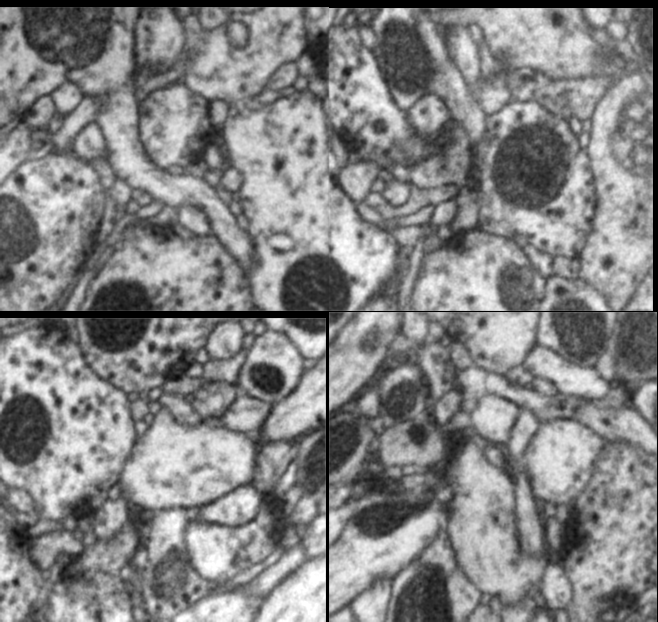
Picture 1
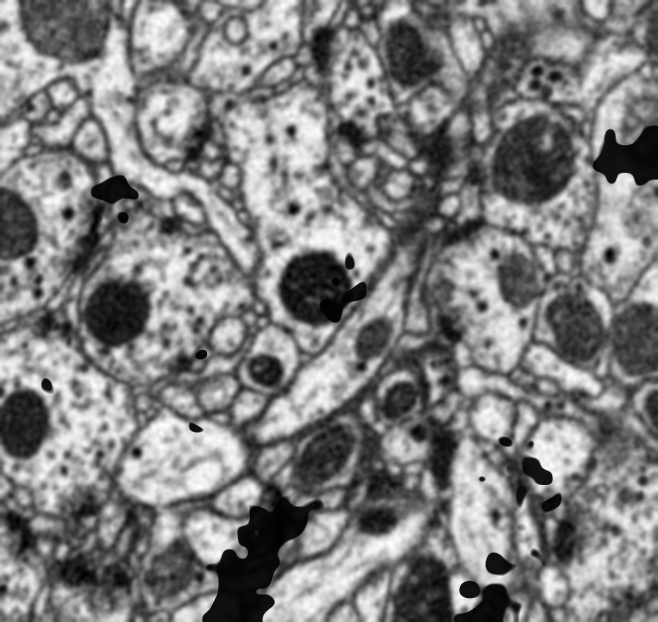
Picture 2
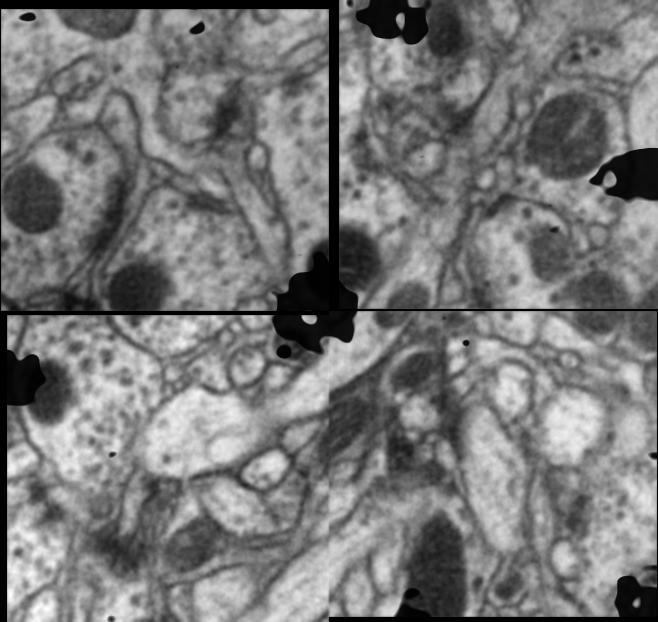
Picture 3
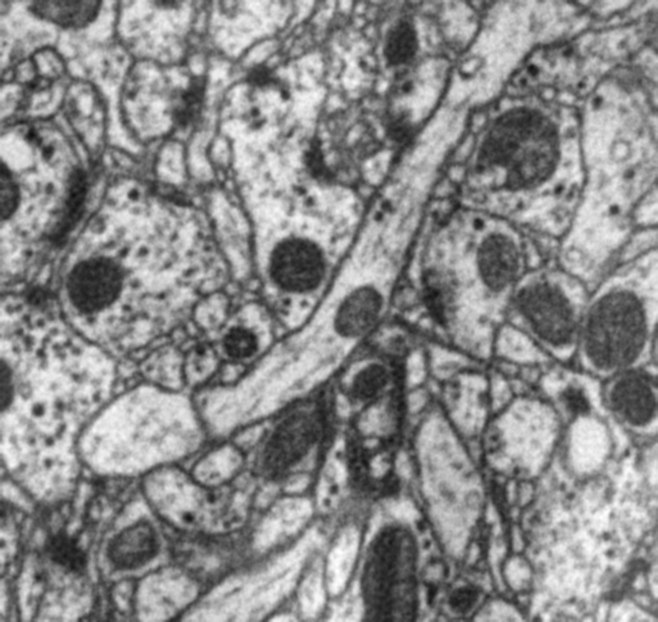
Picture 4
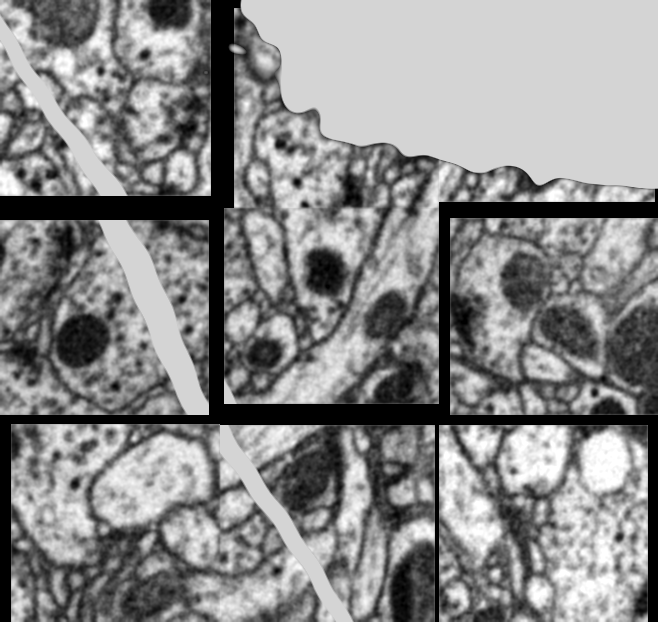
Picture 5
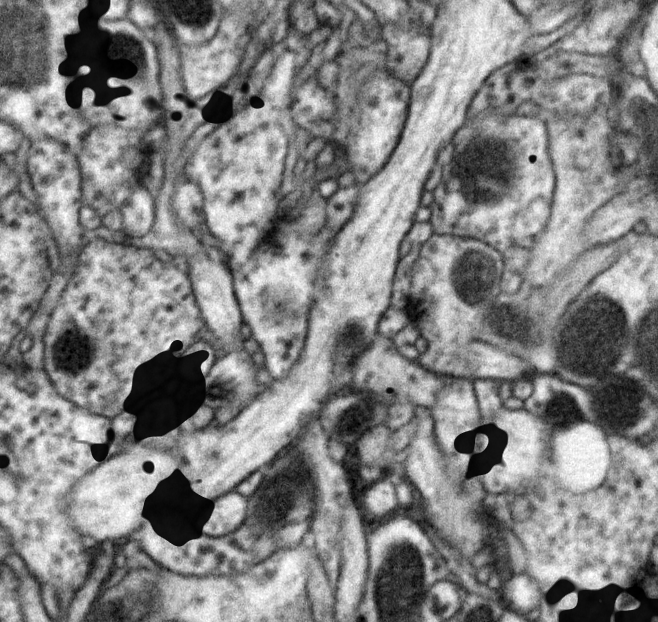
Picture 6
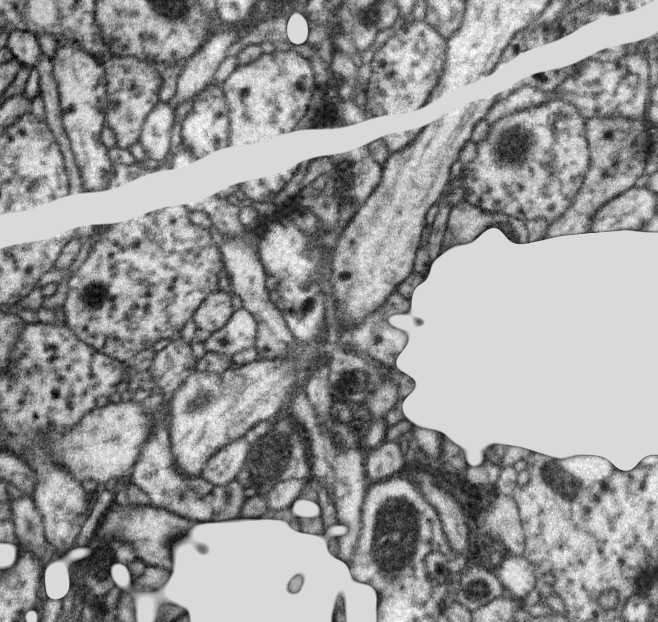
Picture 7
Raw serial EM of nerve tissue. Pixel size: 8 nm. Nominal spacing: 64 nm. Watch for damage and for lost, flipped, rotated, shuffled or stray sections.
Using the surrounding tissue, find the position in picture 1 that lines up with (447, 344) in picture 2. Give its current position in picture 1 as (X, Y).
(445, 345)

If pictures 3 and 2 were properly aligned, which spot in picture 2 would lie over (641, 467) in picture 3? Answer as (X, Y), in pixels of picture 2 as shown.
(622, 493)

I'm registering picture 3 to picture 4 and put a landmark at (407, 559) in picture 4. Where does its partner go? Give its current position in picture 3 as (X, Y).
(451, 548)

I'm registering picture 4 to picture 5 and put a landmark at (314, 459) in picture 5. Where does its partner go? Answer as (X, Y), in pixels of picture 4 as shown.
(291, 428)

